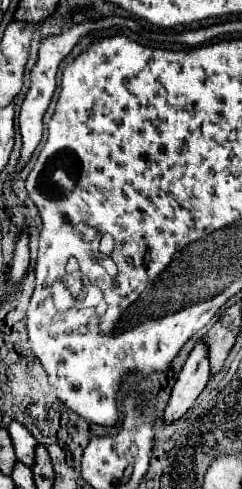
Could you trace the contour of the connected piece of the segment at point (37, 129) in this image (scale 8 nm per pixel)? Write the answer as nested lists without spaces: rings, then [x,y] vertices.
[[[80,26],[80,28],[72,28],[64,34],[58,34],[58,36],[50,36],[46,40],[42,40],[42,46],[40,46],[40,54],[38,54],[38,62],[36,66],[32,68],[32,86],[22,102],[22,108],[20,108],[20,116],[18,116],[18,122],[20,122],[20,132],[22,132],[22,150],[20,150],[20,160],[18,164],[28,164],[32,152],[36,150],[40,138],[42,138],[42,116],[52,100],[52,94],[56,90],[56,72],[58,72],[58,64],[70,54],[70,50],[80,42],[82,36],[88,34],[88,28],[86,26]]]

